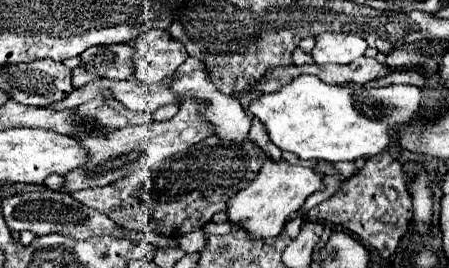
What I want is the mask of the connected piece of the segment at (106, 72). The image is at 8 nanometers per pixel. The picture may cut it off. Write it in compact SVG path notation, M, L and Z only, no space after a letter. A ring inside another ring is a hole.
M114 44L114 46L92 46L80 54L82 68L94 72L96 76L110 80L128 80L134 76L132 62L134 48L130 44Z

